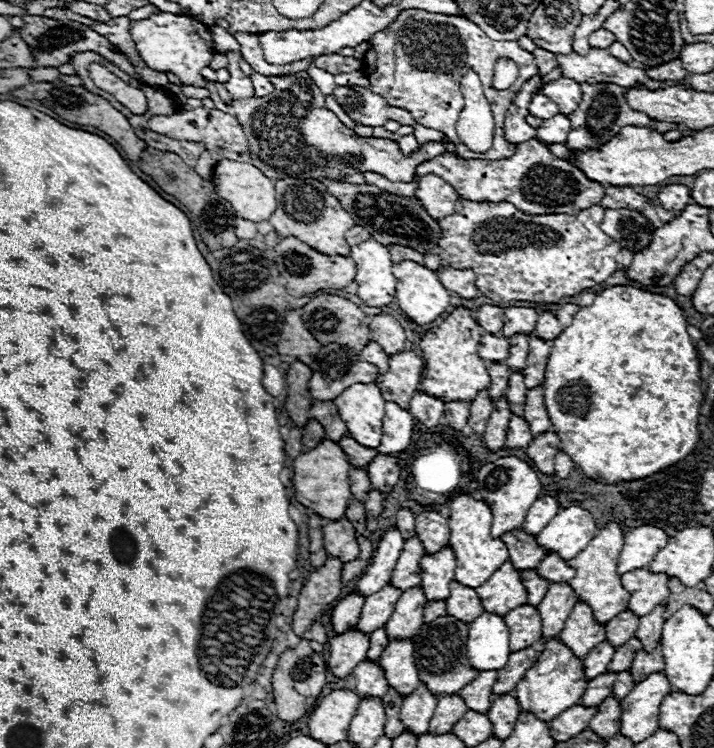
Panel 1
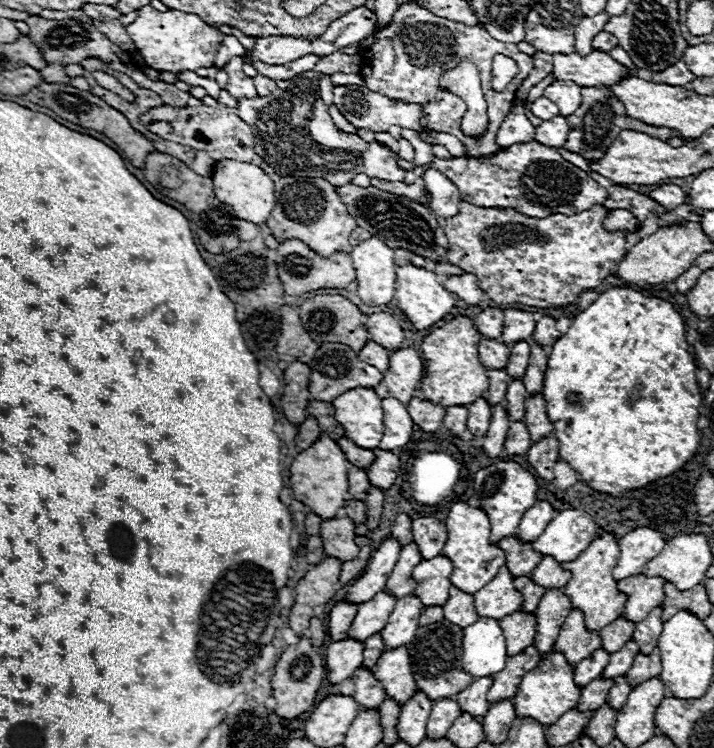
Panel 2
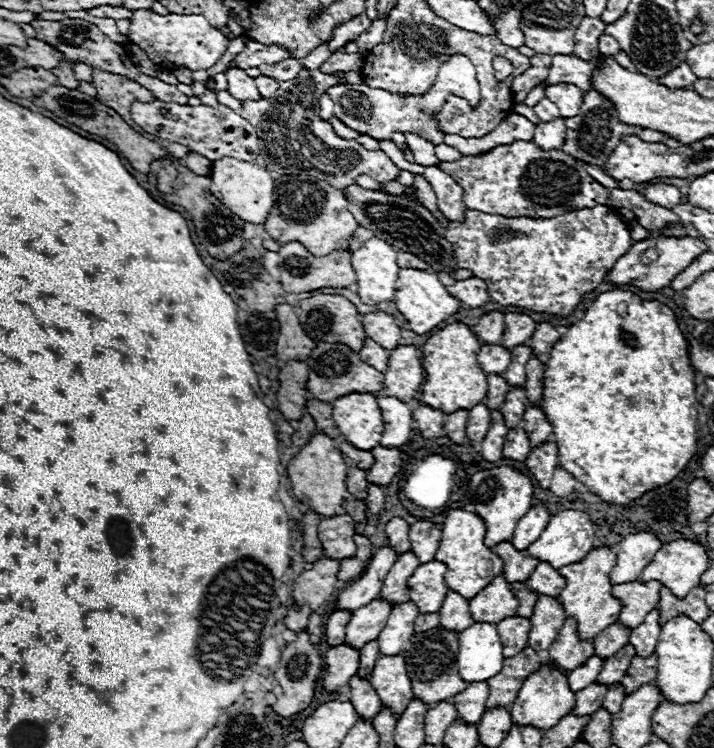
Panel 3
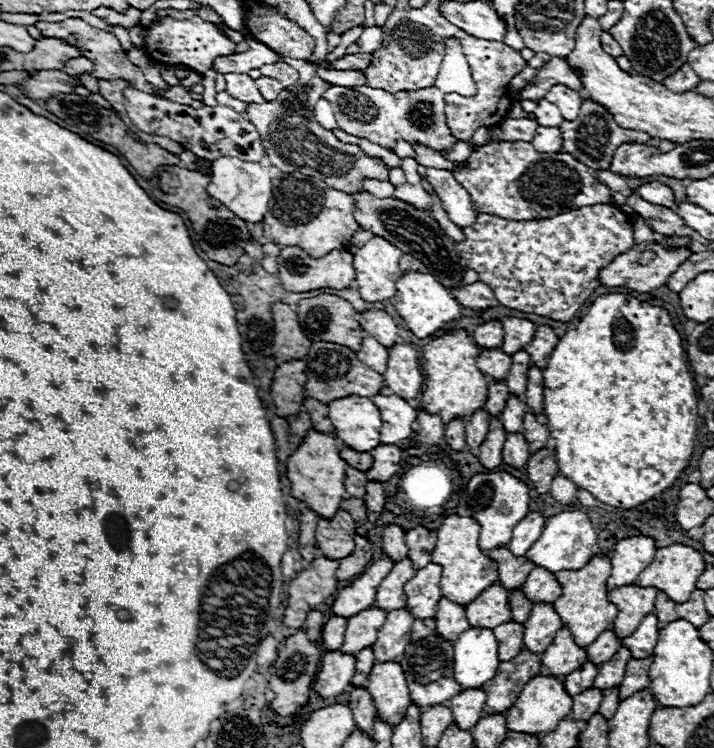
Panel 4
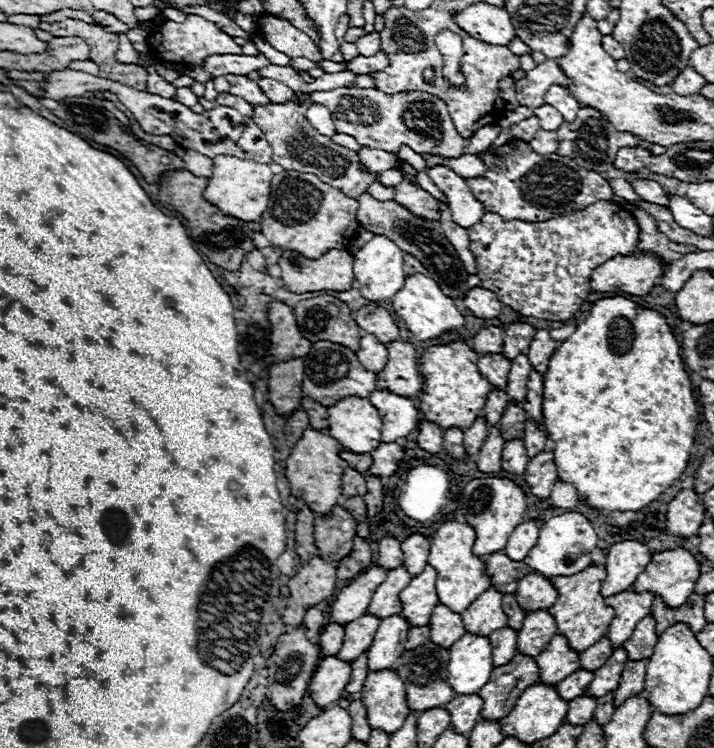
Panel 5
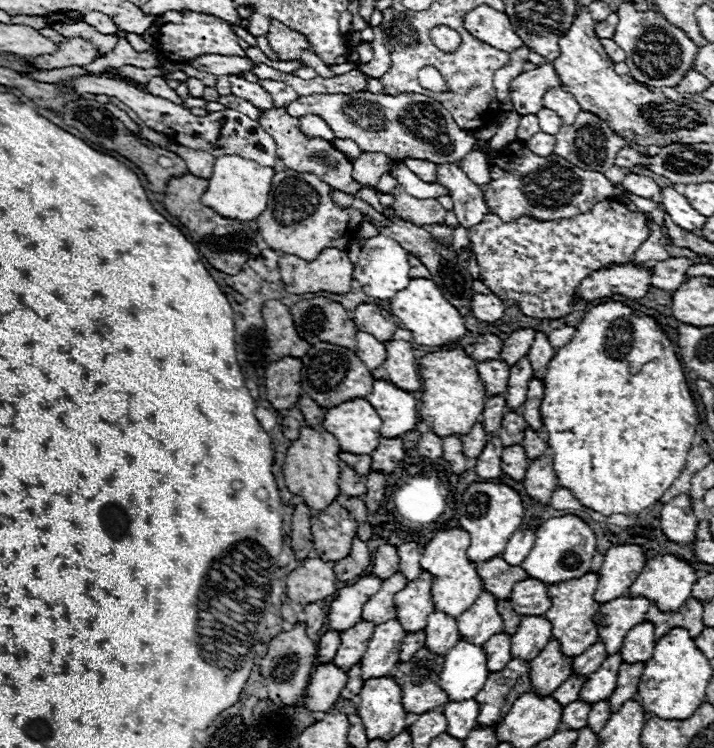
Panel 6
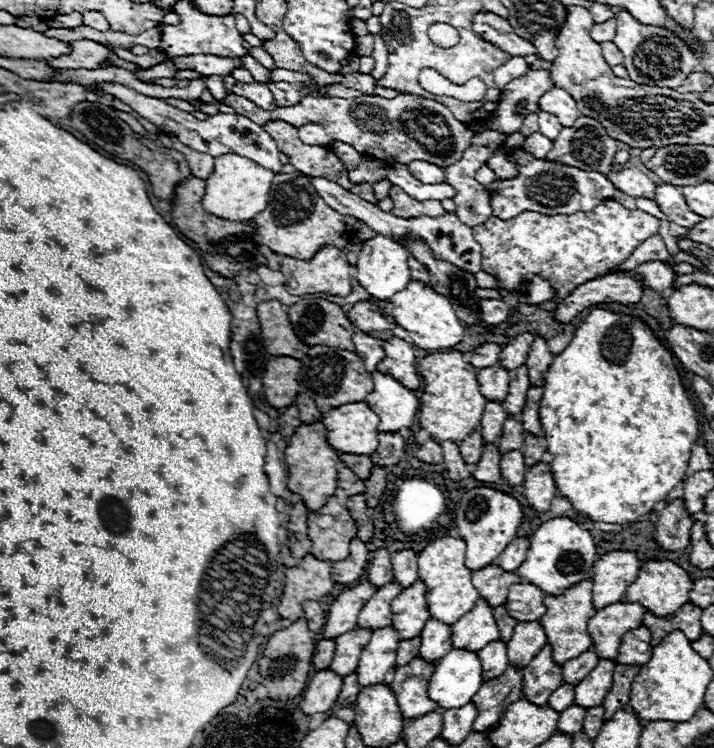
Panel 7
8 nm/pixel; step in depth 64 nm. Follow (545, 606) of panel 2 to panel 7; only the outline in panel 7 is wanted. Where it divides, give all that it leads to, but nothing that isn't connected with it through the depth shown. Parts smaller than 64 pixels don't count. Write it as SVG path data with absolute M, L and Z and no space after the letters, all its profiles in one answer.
M534 620L530 624L518 624L514 628L512 638L508 640L508 660L514 666L528 666L528 662L546 646L546 634L544 626Z

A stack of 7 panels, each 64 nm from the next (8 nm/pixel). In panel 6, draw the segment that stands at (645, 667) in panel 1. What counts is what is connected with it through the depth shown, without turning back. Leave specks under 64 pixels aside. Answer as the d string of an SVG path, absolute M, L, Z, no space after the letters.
M622 664L622 668L618 670L618 682L616 682L616 690L610 696L610 708L612 712L618 712L620 706L634 698L638 692L638 680L642 676L642 668L644 664Z

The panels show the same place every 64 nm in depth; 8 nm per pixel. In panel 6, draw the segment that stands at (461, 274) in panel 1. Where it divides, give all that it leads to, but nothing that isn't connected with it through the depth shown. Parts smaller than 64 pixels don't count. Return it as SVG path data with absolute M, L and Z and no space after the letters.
M476 292L470 300L470 310L482 322L496 322L504 316L504 302L494 294Z

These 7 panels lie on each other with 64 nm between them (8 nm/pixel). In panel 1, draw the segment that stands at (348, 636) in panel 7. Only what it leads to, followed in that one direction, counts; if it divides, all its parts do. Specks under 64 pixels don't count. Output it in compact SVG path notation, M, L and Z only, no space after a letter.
M392 584L378 590L374 596L368 596L356 628L362 632L374 632L376 628L384 626L388 622L388 618L392 616L394 606L400 596L402 596L402 592L398 588L394 588Z

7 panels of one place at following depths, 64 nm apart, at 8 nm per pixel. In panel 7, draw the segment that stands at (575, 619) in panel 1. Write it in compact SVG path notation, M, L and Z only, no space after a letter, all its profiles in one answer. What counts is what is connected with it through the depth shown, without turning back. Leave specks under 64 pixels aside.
M546 644L524 670L524 696L534 704L544 704L562 682L562 666L554 662L552 646Z

